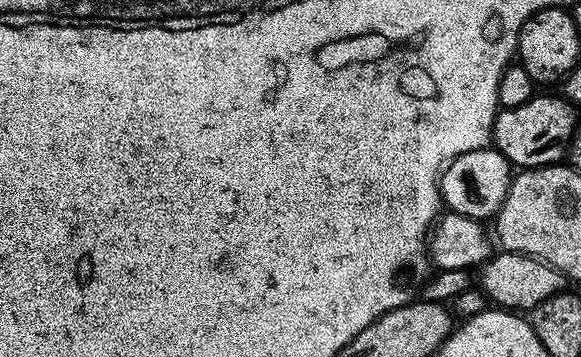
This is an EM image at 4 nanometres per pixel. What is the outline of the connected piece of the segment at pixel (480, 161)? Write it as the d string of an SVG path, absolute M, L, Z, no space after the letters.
M494 147L465 151L443 170L439 178L439 196L450 212L486 222L494 218L505 203L512 176L513 166Z

